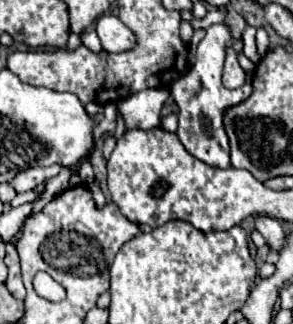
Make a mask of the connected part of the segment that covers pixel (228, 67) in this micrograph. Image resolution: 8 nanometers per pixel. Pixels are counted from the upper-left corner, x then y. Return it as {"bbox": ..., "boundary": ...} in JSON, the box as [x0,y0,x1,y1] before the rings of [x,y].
{"bbox":[222,47,246,89],"boundary":[[[232,47],[226,49],[226,63],[224,63],[224,73],[222,73],[222,83],[228,89],[238,89],[242,87],[246,81],[246,73],[242,71],[242,67],[238,65],[238,57],[236,51]]]}

